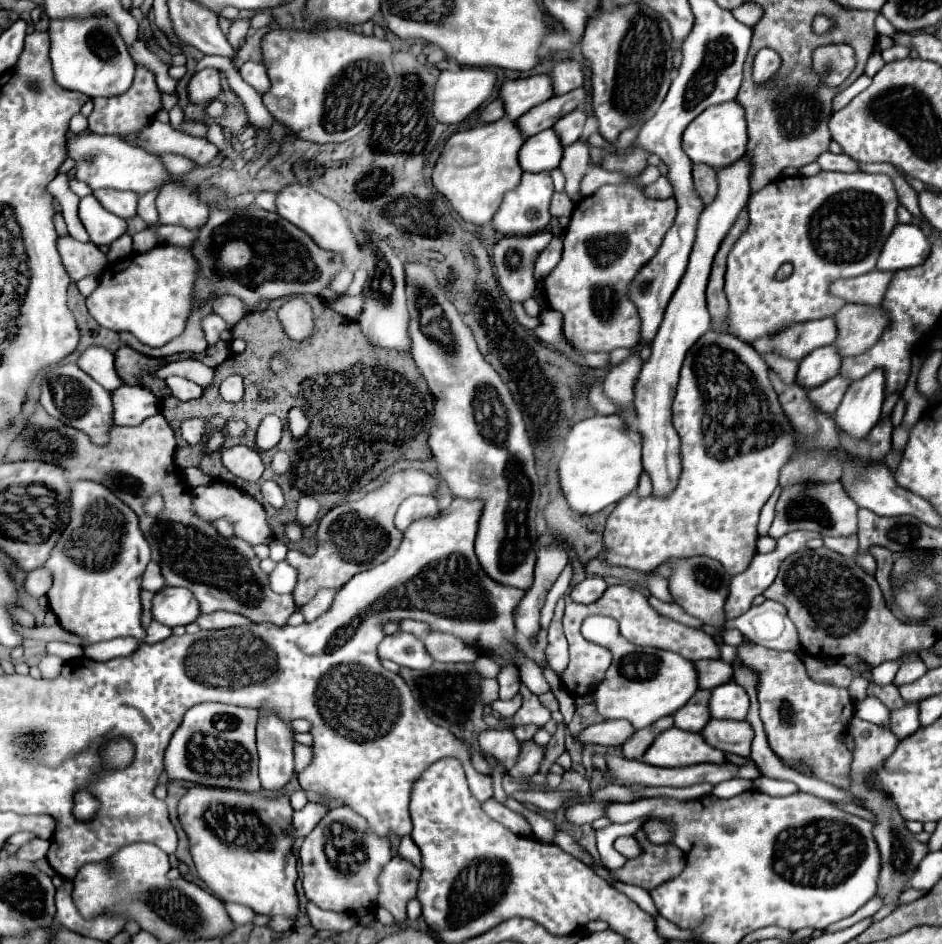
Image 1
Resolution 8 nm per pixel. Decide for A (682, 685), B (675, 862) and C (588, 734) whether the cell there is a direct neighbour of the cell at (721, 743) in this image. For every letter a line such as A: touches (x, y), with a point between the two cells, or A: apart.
A: apart
B: apart
C: apart

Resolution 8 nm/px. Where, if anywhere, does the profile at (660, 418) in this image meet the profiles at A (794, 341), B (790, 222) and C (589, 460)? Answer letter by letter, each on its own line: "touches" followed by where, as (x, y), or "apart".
A: apart
B: touches (748, 199)
C: touches (642, 446)

